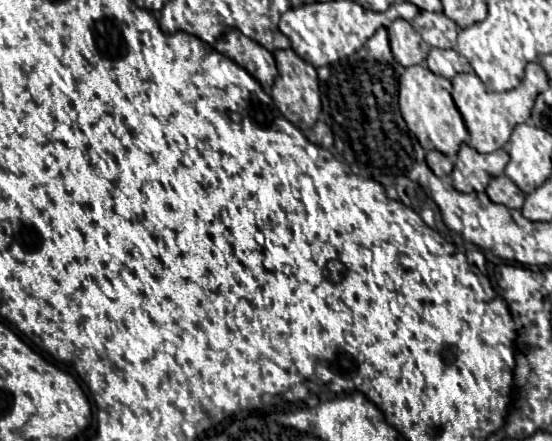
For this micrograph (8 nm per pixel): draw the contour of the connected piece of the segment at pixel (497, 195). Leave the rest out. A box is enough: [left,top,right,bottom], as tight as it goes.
[486,176,524,210]

